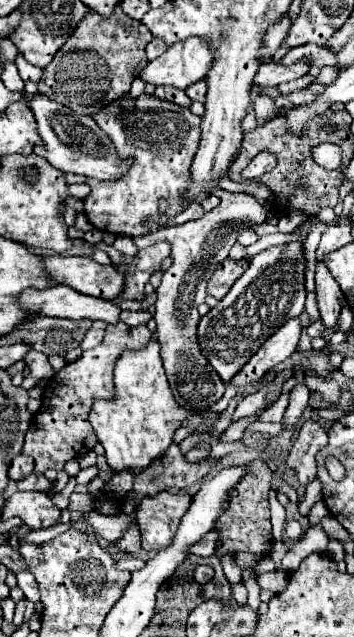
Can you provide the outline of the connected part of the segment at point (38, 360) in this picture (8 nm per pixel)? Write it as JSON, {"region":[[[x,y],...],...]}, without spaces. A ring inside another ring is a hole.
{"region":[[[34,349],[28,351],[28,355],[24,357],[24,363],[28,365],[29,375],[24,377],[22,383],[37,383],[41,379],[50,379],[55,374],[54,369],[48,363],[48,355],[38,353]]]}

